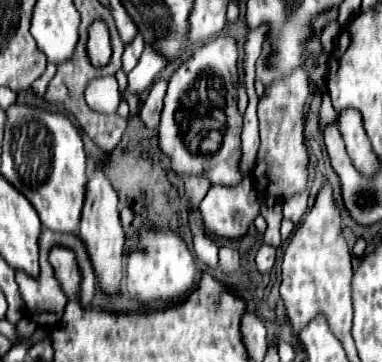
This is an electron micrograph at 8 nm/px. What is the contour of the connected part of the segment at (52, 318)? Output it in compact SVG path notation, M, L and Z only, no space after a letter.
M42 230L40 236L40 278L28 278L24 272L16 272L16 282L20 286L20 294L26 302L28 316L34 318L40 326L54 326L60 322L64 308L68 304L68 296L60 290L60 282L56 282L56 274L48 262L48 254L58 240L78 240L76 234L56 234L52 230Z

